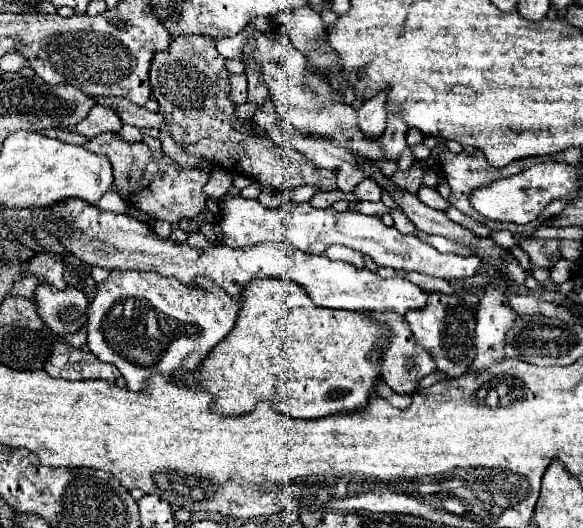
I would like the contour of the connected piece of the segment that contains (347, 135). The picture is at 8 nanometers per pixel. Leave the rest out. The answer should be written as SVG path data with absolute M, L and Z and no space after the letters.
M254 32L254 36L242 46L240 60L246 64L246 60L252 58L260 64L262 78L266 86L270 88L270 96L276 102L276 112L282 120L292 124L300 134L310 138L326 138L332 140L356 156L368 156L374 160L382 160L382 150L378 146L378 140L366 140L356 124L356 110L352 106L346 106L342 102L342 94L336 94L322 78L314 76L308 78L306 74L306 56L300 54L292 46L292 42L282 32Z

